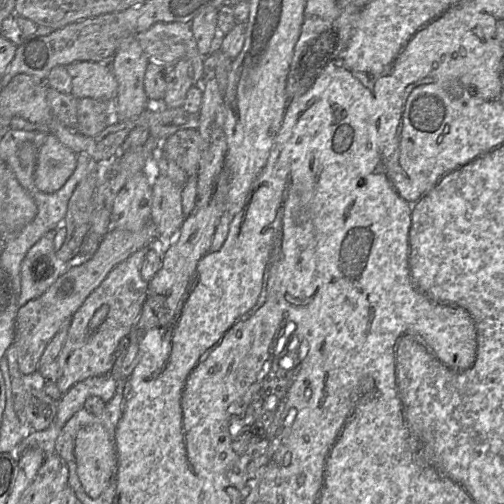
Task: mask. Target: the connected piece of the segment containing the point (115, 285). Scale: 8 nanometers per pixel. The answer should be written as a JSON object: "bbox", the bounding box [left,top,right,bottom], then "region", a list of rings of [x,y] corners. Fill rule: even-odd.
{"bbox":[55,247,150,394],"region":[[[144,247],[118,264],[72,317],[66,341],[57,358],[59,377],[55,384],[62,394],[89,377],[109,374],[117,358],[127,351],[130,330],[137,323],[148,298],[148,282],[142,278],[141,268],[149,249],[150,247]],[[102,305],[109,306],[107,318],[92,332],[89,322]]]}

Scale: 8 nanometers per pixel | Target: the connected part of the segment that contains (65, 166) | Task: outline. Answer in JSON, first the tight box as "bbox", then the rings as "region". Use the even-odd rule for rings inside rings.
{"bbox":[34,134,77,193],"region":[[[49,134],[38,149],[34,183],[41,192],[55,193],[65,185],[76,165],[77,154]]]}

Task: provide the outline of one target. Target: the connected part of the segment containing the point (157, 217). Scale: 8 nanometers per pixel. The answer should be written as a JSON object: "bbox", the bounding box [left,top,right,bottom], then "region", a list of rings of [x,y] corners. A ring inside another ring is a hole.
{"bbox":[151,175,185,243],"region":[[[160,175],[153,184],[151,221],[156,225],[162,243],[169,243],[176,237],[185,218],[182,187]]]}

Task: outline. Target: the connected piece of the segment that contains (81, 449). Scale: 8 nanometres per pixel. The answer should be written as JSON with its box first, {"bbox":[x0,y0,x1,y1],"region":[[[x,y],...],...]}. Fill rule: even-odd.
{"bbox":[74,424,118,499],"region":[[[92,424],[82,428],[76,435],[74,455],[77,464],[77,474],[86,494],[96,499],[109,485],[112,477],[116,476],[118,465],[115,443],[109,437],[105,427]]]}

